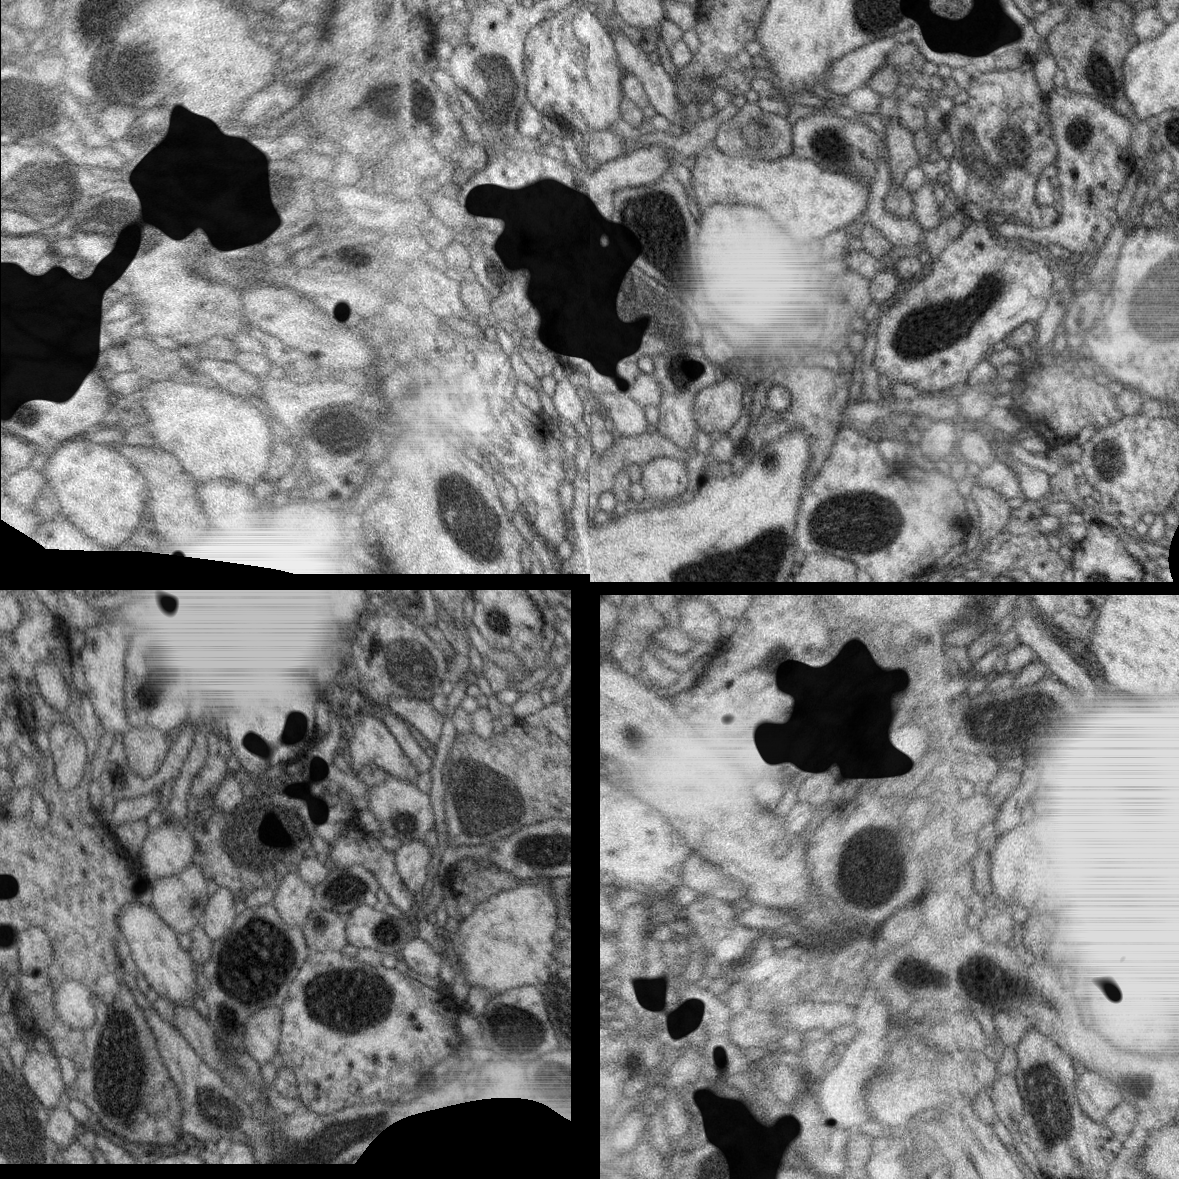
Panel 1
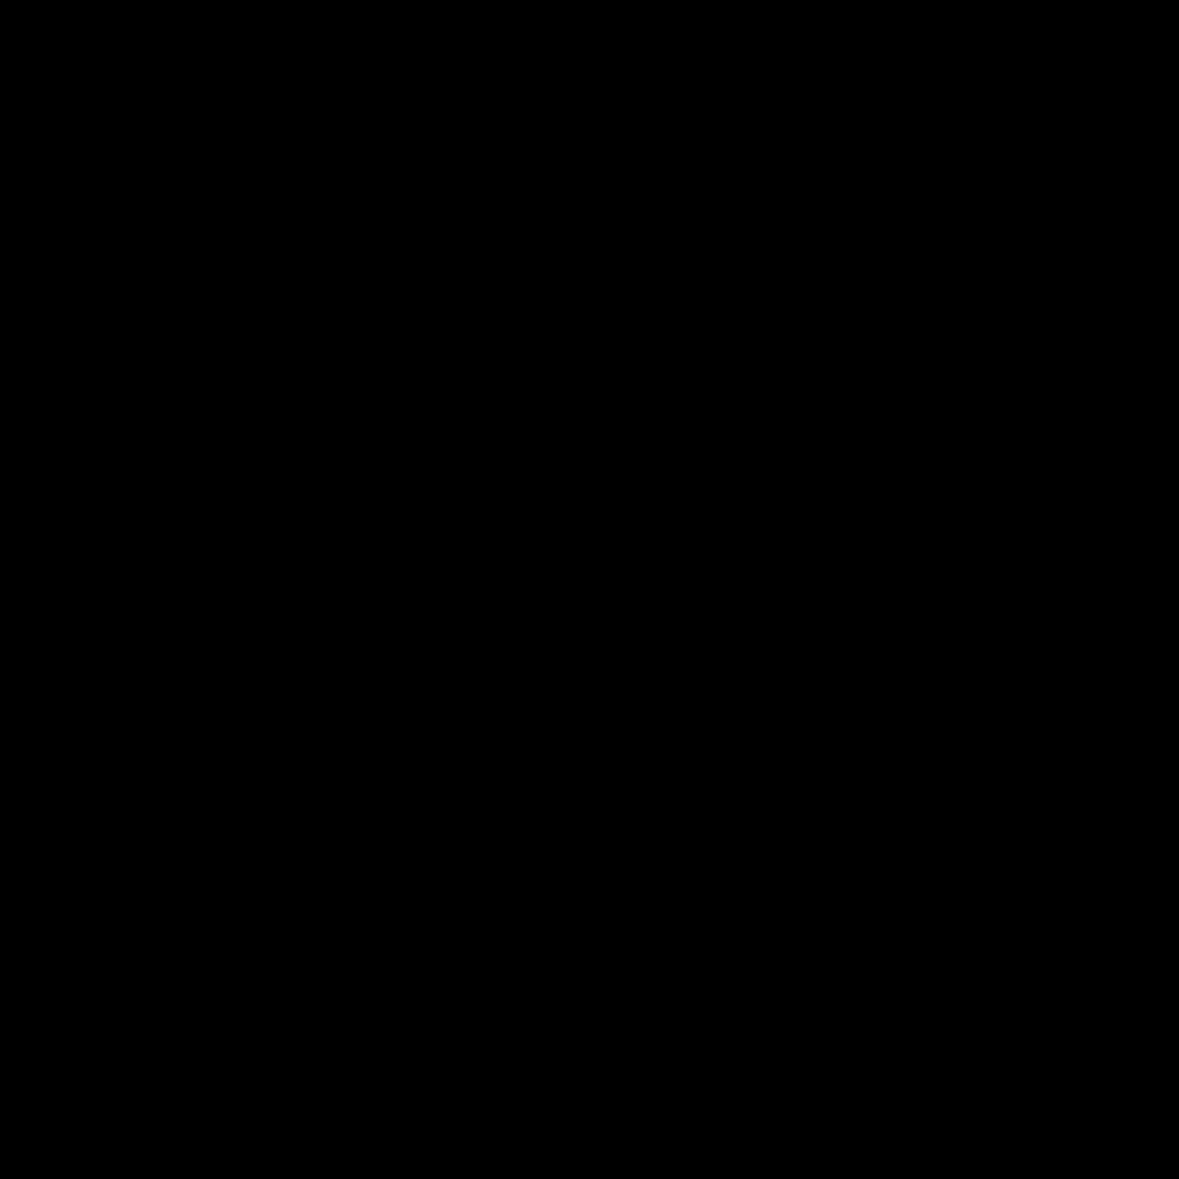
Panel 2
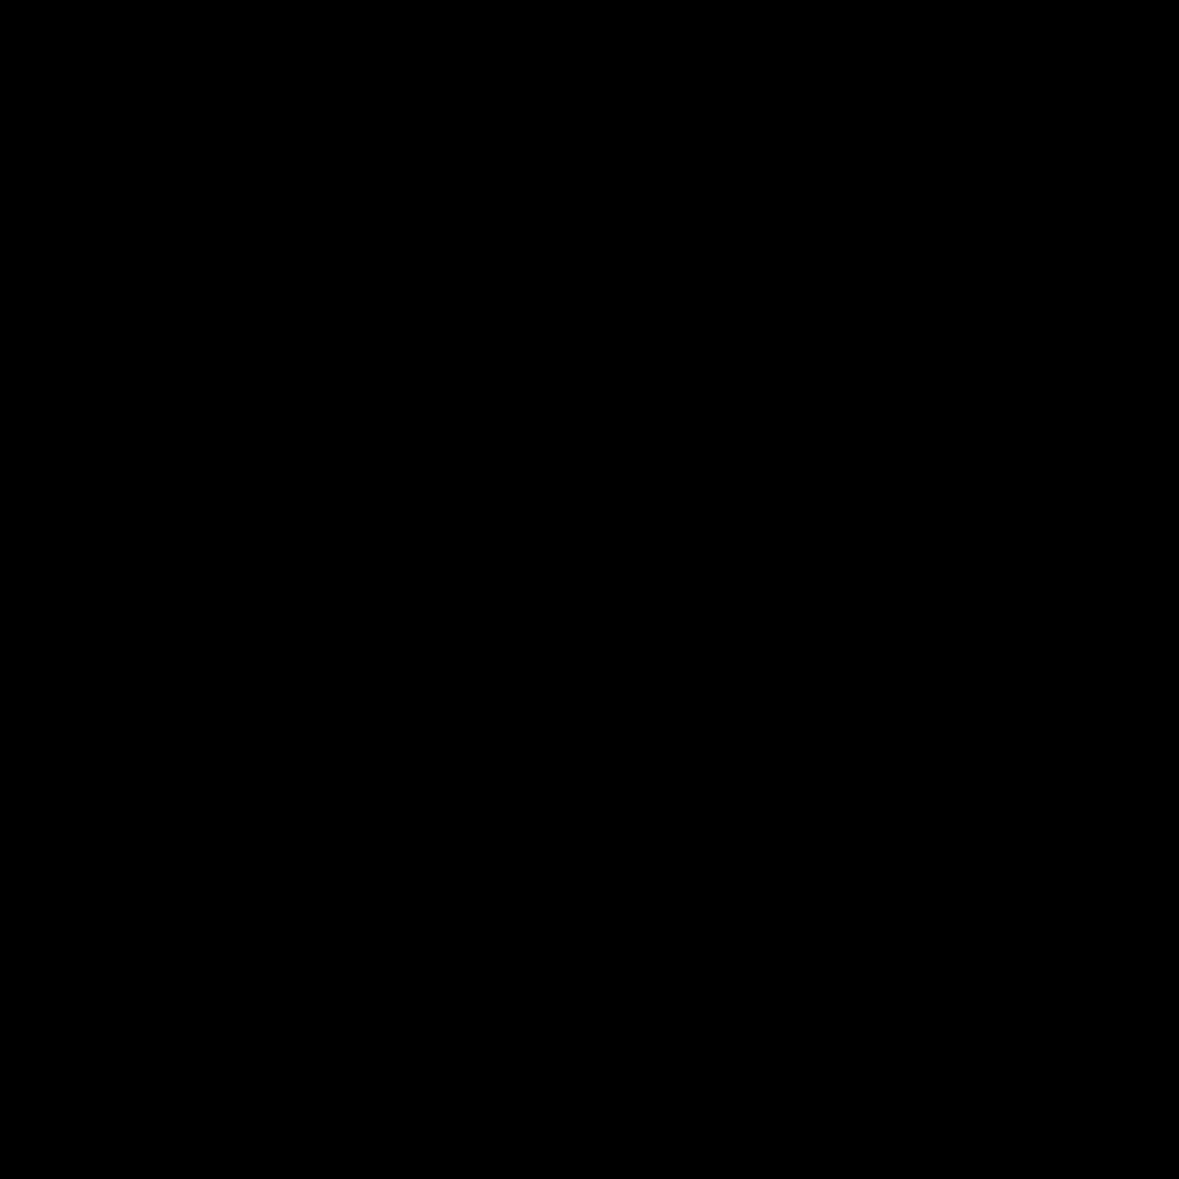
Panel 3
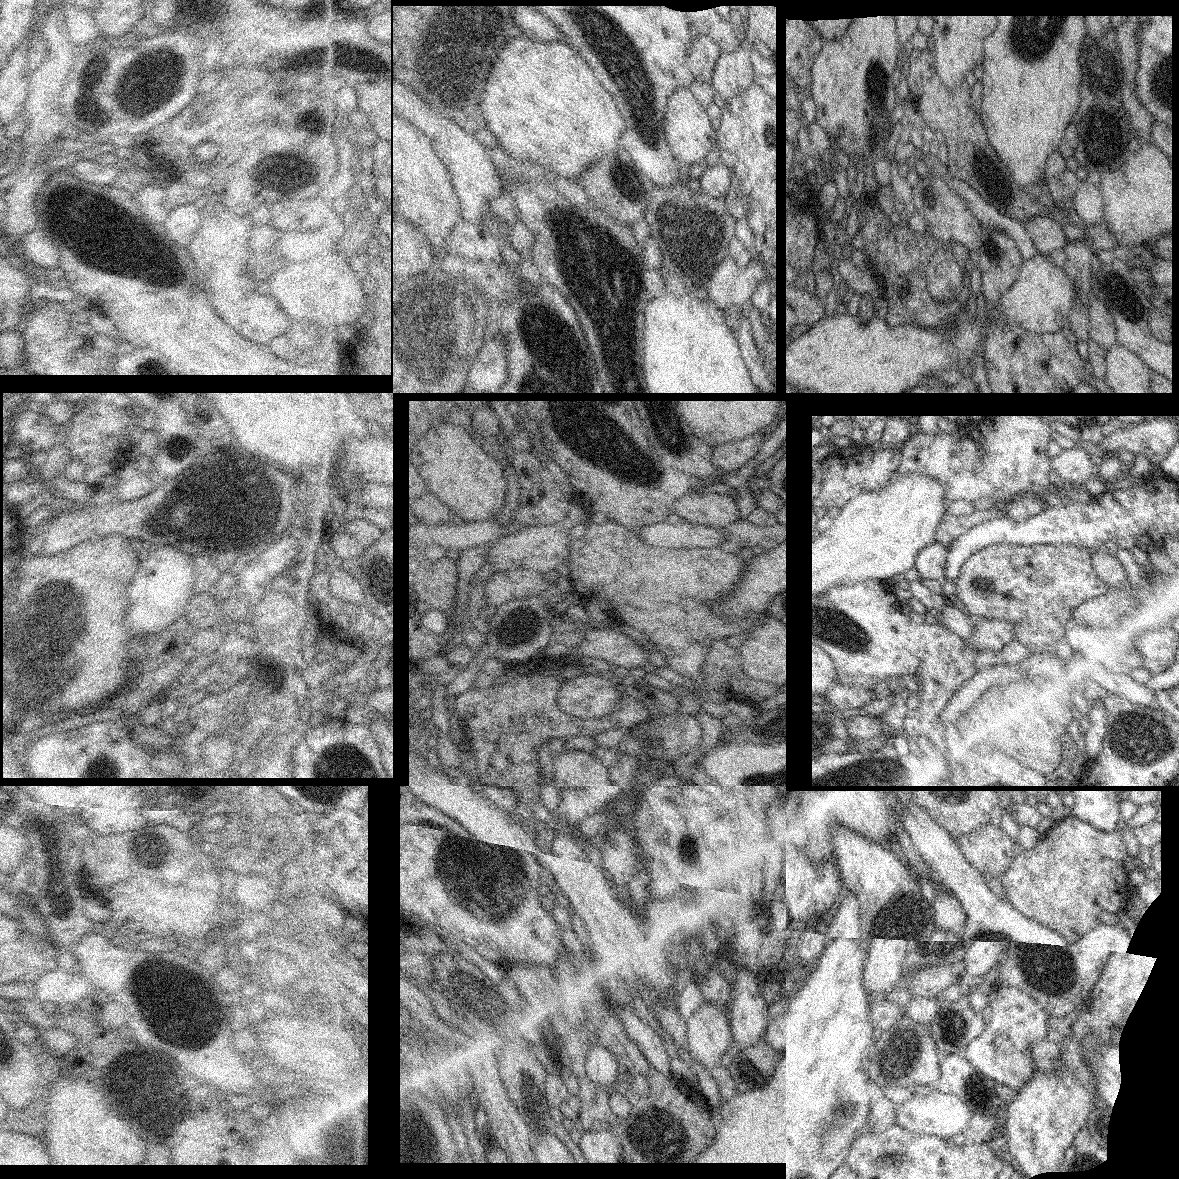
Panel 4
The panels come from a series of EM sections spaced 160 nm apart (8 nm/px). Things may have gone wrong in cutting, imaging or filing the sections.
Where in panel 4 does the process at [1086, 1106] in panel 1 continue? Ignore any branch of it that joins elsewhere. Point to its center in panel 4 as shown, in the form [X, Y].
[539, 549]

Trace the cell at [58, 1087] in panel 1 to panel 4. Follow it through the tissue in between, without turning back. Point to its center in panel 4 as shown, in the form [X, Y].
[603, 1151]

